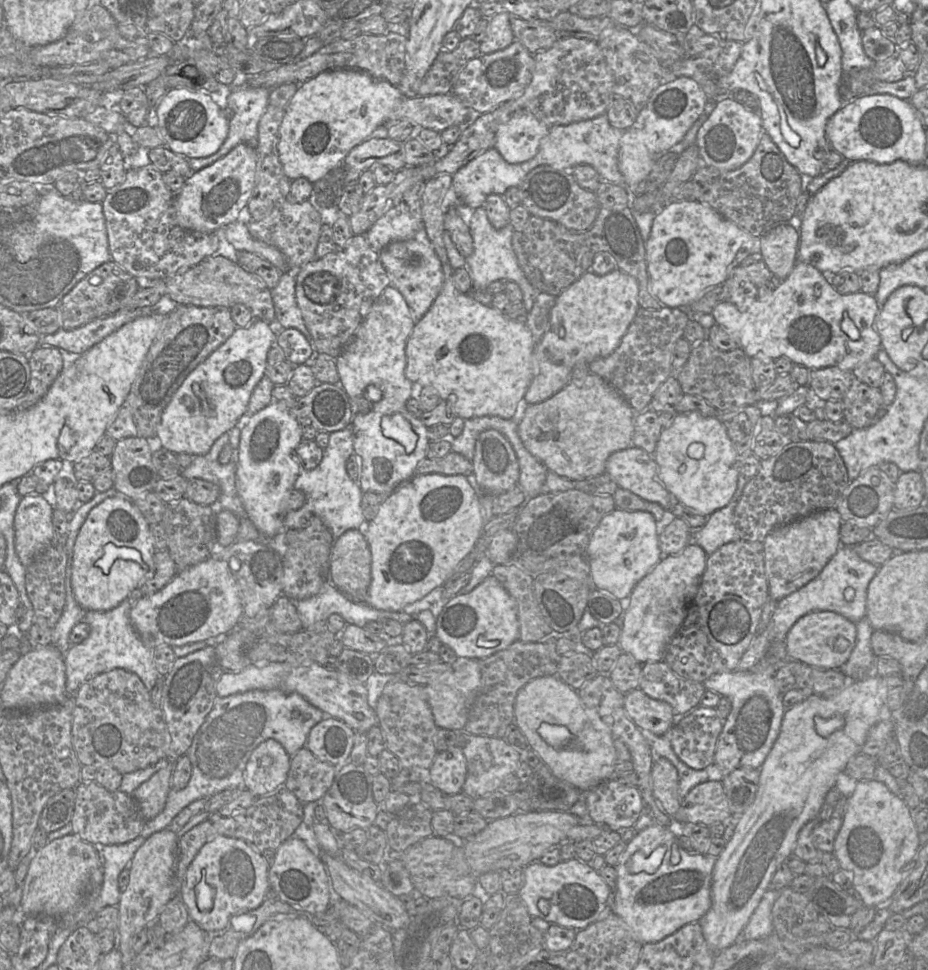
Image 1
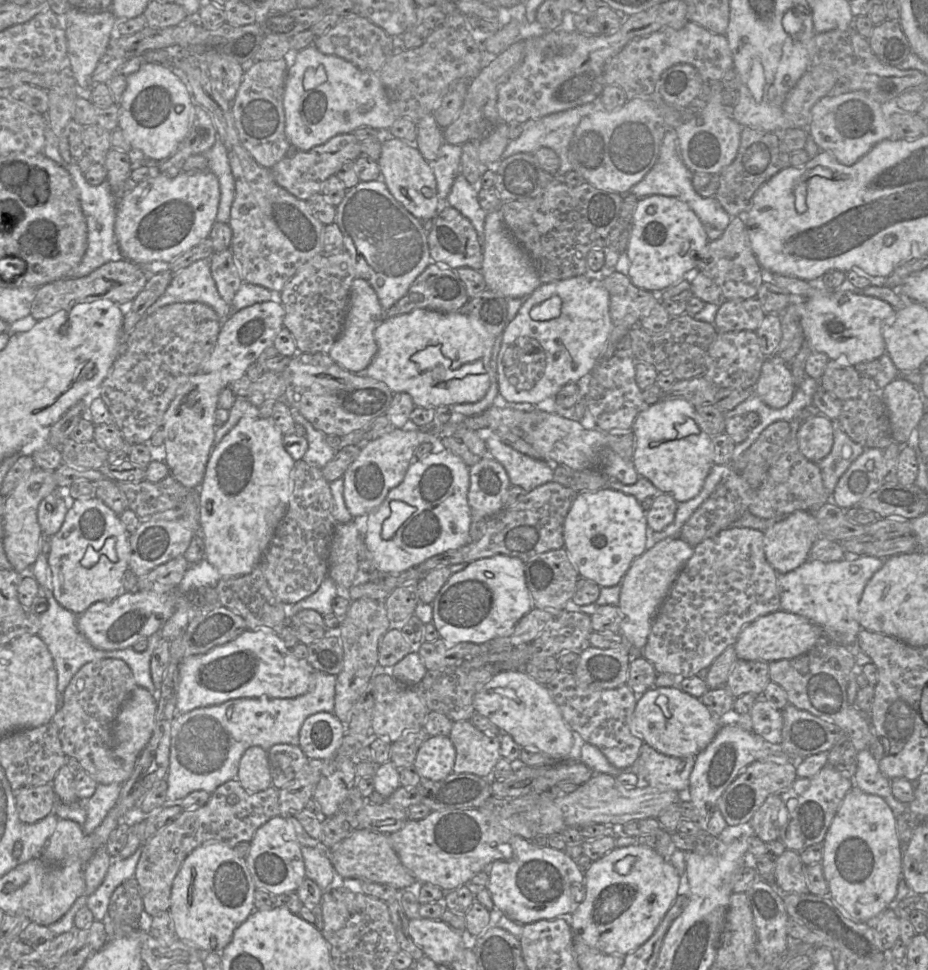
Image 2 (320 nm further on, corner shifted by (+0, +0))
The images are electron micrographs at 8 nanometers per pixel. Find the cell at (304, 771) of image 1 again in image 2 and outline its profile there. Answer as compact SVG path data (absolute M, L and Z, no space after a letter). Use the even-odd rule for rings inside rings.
M275 744L267 753L272 786L277 789L288 786L309 761L299 745Z

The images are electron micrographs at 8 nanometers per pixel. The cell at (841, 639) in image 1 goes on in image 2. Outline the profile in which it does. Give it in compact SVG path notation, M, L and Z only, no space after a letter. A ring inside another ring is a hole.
M782 609L761 616L740 632L734 648L738 659L773 662L792 659L809 651L821 635L821 629L807 618Z

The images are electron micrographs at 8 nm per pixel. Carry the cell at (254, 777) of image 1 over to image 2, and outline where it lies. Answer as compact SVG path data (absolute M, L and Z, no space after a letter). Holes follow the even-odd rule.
M260 746L249 747L241 757L237 779L250 793L264 791L272 786L267 751Z

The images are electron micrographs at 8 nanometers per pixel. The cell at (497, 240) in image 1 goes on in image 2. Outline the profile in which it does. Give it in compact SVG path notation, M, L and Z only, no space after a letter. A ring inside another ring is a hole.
M461 173L455 177L447 202L471 222L482 246L487 212L479 204L478 192Z

